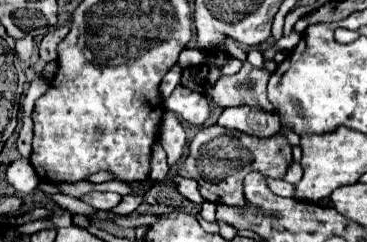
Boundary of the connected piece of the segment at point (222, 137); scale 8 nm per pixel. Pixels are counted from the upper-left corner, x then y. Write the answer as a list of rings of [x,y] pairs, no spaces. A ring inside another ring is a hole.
[[[212,125],[202,129],[190,143],[190,153],[180,169],[182,177],[196,179],[200,183],[200,193],[206,201],[212,203],[224,203],[224,205],[234,205],[234,207],[244,207],[248,205],[244,191],[242,191],[242,181],[244,177],[256,169],[272,179],[284,179],[288,167],[292,163],[292,145],[282,133],[276,133],[272,137],[260,139],[248,133],[228,133],[228,129],[220,125]]]

